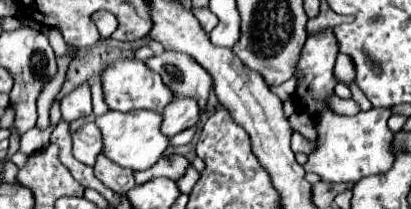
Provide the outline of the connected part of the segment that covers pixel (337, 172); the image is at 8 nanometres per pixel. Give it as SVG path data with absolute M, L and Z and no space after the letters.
M321 29L315 35L309 35L301 57L297 61L295 79L295 105L305 111L317 129L317 147L311 151L307 163L303 165L305 171L313 171L327 183L357 183L367 175L381 175L387 173L395 161L393 153L389 151L389 139L393 133L387 127L387 119L391 117L391 109L372 108L367 113L359 113L357 117L341 117L335 113L327 99L333 95L335 85L339 83L333 75L333 65L339 55L339 43L333 29Z

